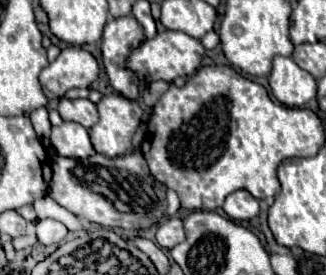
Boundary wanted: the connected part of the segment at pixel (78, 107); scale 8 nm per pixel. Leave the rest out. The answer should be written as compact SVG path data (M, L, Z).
M63 98L59 102L57 110L59 110L59 114L61 114L63 120L79 122L85 128L91 128L97 122L97 118L99 118L97 106L91 100L81 100L81 98L79 100L67 100L67 98Z

